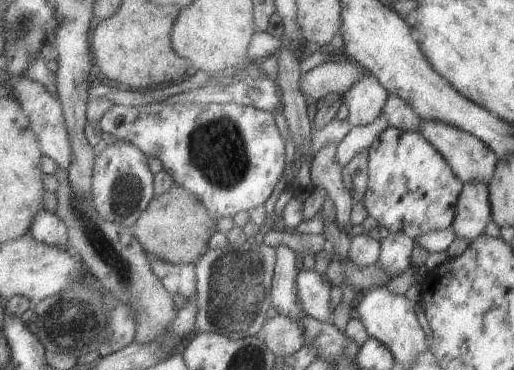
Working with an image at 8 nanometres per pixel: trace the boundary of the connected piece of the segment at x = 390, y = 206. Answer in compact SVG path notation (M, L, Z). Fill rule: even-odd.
M388 126L373 139L368 148L367 189L362 198L368 216L368 223L387 228L389 233L406 234L417 238L425 232L449 228L455 216L457 196L463 183L453 174L445 159L416 132L407 132L395 126Z

